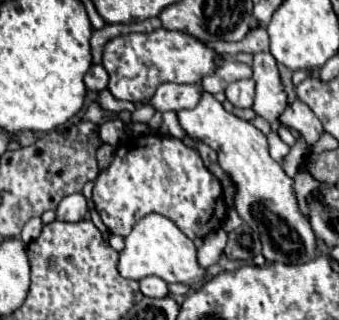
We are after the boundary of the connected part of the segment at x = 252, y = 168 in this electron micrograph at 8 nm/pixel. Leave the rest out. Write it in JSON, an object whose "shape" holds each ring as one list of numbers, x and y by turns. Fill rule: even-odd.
{"shape":[[203,92,199,104,191,110,179,110,177,118,189,136,209,144,219,154,221,168,231,176,237,186,235,208,239,216,259,232,263,256,279,262,307,262,315,258,315,234,309,222,299,214,293,194,293,180,283,172,267,150,267,138,251,122,227,112,213,94]]}

